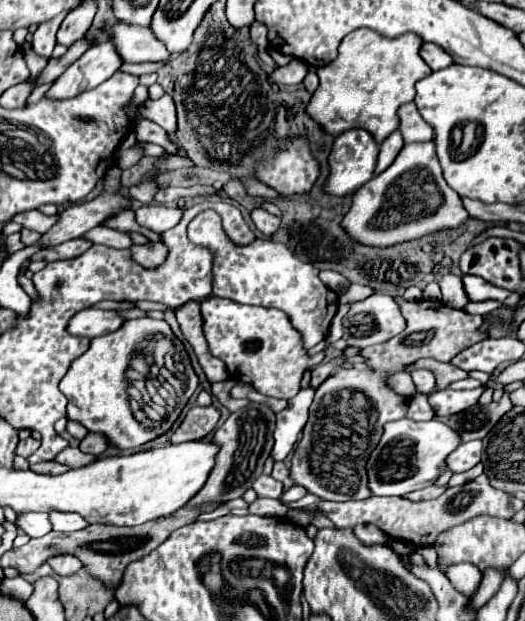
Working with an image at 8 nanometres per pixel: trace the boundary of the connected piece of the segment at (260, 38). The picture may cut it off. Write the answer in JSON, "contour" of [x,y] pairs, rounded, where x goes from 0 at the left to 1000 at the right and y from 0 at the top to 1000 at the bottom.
{"contour":[[[484,34],[476,42],[476,63],[490,72],[490,90],[503,106],[524,113],[530,105],[507,82],[512,72],[509,53],[509,43],[490,34]]]}

